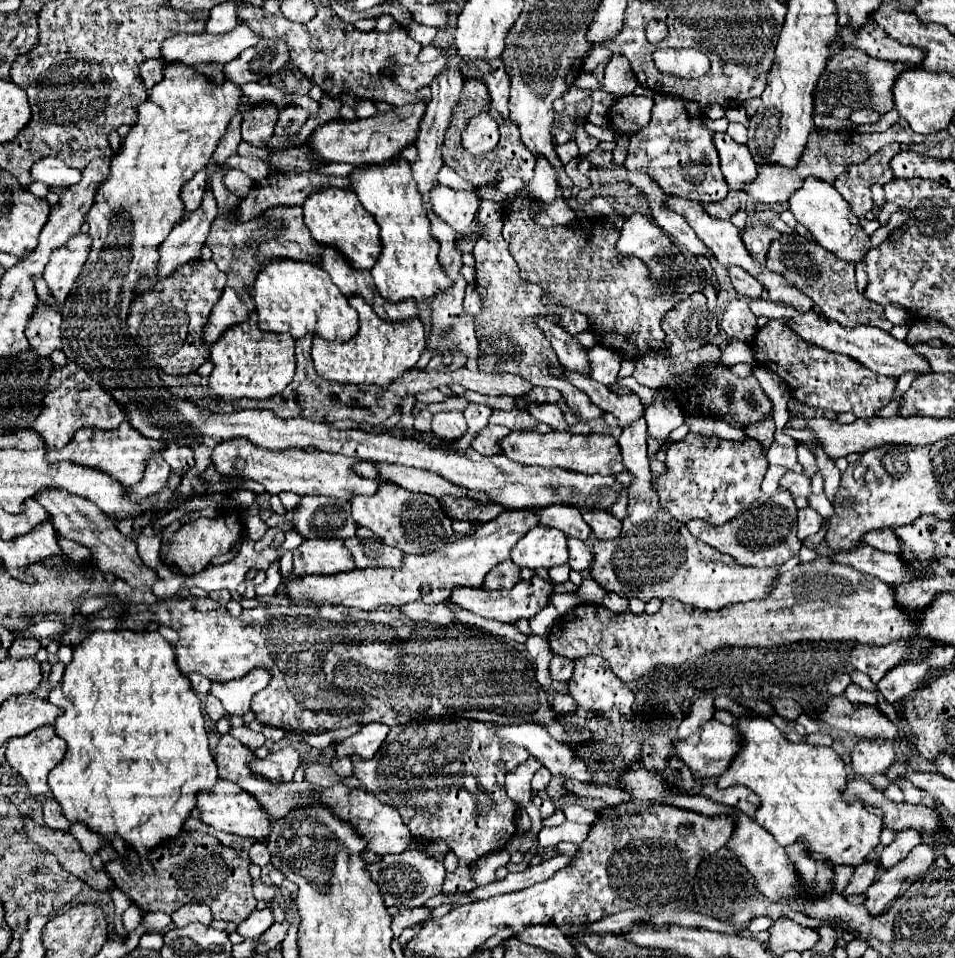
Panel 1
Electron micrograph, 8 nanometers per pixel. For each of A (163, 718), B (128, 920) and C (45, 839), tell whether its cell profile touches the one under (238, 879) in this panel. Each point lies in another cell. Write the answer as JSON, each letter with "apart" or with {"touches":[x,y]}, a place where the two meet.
{"A":{"touches":[149,852]},"B":{"touches":[138,906]},"C":{"touches":[110,877]}}

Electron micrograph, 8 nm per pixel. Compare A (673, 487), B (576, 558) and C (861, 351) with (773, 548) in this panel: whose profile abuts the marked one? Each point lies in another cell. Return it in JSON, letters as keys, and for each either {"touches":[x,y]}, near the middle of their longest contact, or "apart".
{"A":{"touches":[718,524]},"B":"apart","C":"apart"}

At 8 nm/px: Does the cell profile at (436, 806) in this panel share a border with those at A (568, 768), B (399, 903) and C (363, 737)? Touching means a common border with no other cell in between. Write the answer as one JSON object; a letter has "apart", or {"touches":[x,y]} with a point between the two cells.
{"A":{"touches":[510,742]},"B":{"touches":[443,881]},"C":{"touches":[375,753]}}

